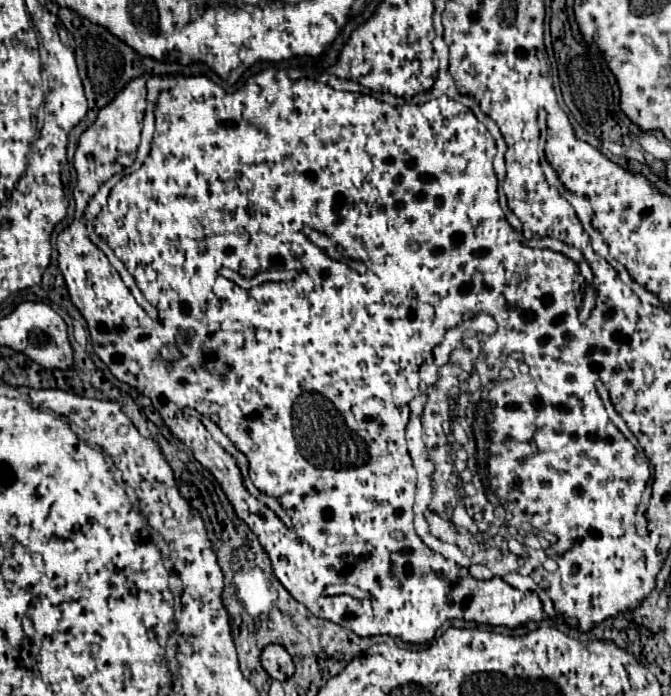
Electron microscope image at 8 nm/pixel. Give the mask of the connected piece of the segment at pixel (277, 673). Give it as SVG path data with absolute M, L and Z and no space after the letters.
M270 644L264 648L262 658L260 658L264 670L272 680L288 680L294 674L294 664L290 654L286 652L284 646L280 644Z

